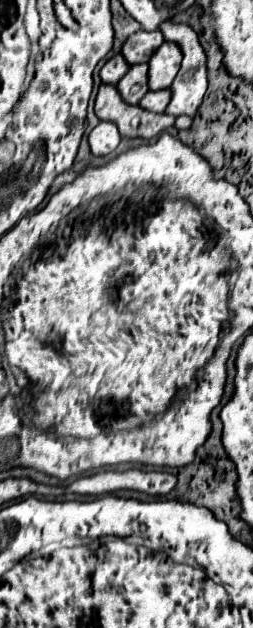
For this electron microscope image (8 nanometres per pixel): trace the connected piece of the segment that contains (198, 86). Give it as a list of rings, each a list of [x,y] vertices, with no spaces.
[[[164,22],[160,26],[162,34],[164,34],[164,40],[172,40],[176,42],[180,48],[182,48],[182,54],[184,54],[184,60],[182,60],[182,68],[178,72],[178,76],[174,78],[170,90],[172,90],[172,100],[166,108],[166,114],[174,114],[174,116],[180,116],[180,114],[186,114],[186,116],[196,116],[204,96],[206,96],[206,90],[208,90],[208,68],[206,68],[206,52],[198,40],[198,34],[188,26],[188,24],[172,24],[172,22]]]

